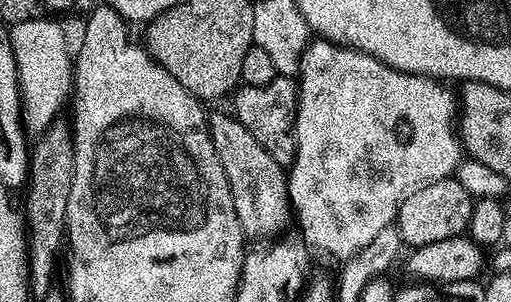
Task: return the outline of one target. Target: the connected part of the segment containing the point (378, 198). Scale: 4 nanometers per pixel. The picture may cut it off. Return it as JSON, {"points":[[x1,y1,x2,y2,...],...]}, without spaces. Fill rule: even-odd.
{"points":[[320,37,314,38,305,48,301,58,301,70,297,85,297,124,293,126,293,133,297,141,297,151,293,155,293,165,288,168,289,205,295,216,295,227,301,230,305,243,317,251,326,251,333,259,346,261,353,258,363,245,375,241,375,236,382,229,394,226,397,210,410,191,420,187,423,183,434,183,440,179,450,178,463,160,463,148,459,138,455,120,459,115,459,99,452,91,452,86,442,80,433,79,430,75,412,75,394,67,388,67,383,61,371,57,367,53,357,51,354,47,343,47,339,43,330,43]]}

